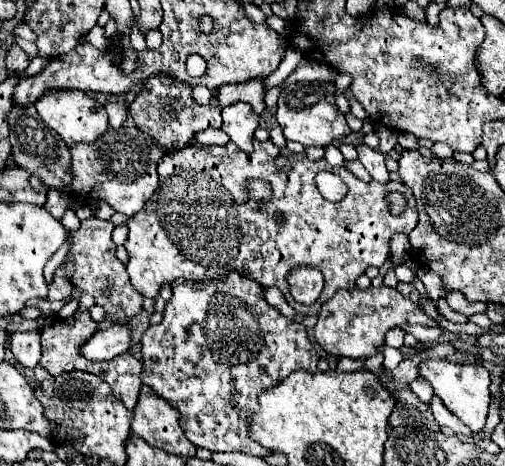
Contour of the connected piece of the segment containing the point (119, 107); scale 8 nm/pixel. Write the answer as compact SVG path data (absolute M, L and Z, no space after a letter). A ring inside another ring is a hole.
M105 104L105 110L107 110L107 116L109 116L109 126L119 128L127 118L125 104Z

